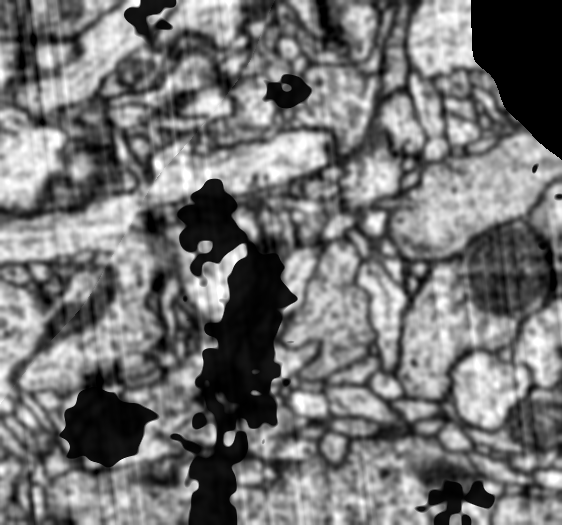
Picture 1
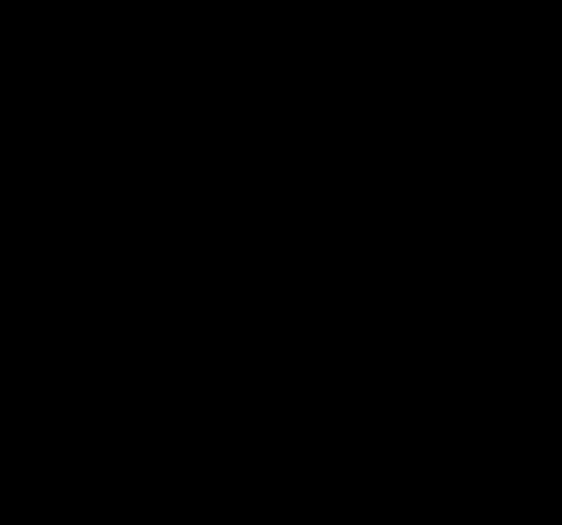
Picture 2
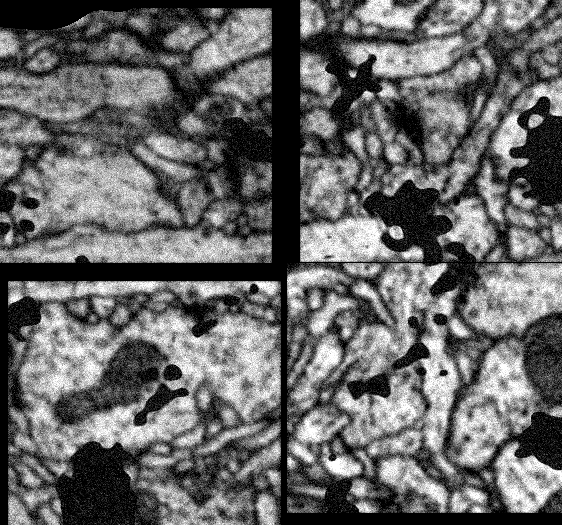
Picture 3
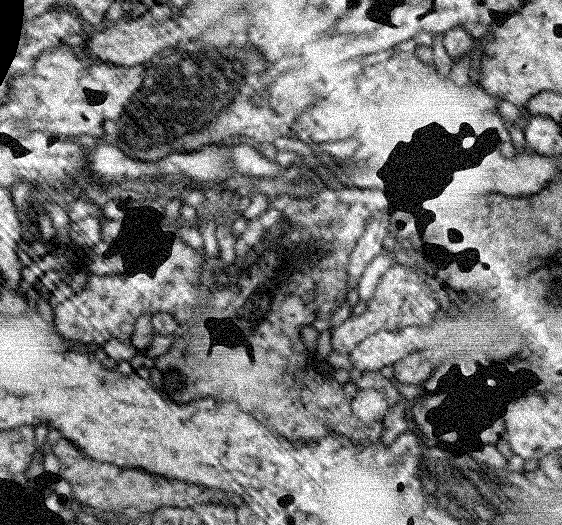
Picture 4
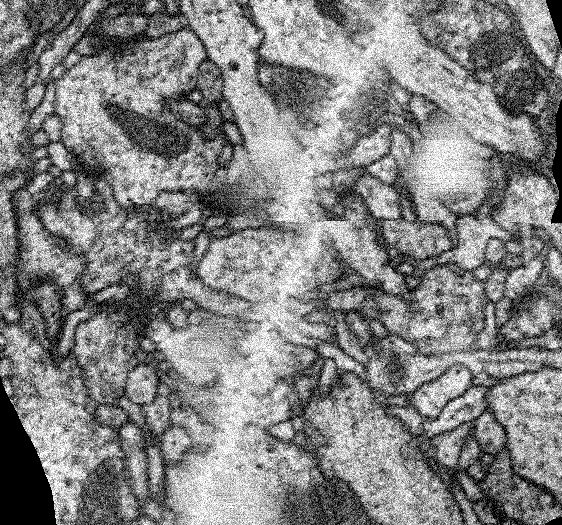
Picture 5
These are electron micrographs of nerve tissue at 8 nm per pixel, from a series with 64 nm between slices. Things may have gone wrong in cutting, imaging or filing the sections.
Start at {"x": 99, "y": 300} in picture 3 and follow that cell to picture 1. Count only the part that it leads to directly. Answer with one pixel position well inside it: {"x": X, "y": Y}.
{"x": 41, "y": 274}

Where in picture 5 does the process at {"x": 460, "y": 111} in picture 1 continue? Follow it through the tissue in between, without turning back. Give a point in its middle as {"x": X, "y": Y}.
{"x": 470, "y": 451}

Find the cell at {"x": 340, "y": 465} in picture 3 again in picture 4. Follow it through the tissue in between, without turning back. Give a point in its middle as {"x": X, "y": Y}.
{"x": 369, "y": 406}

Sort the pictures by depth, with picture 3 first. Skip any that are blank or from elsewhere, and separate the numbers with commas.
3, 1, 5, 4

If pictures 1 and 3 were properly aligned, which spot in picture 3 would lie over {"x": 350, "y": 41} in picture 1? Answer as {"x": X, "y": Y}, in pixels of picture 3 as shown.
{"x": 430, "y": 141}

